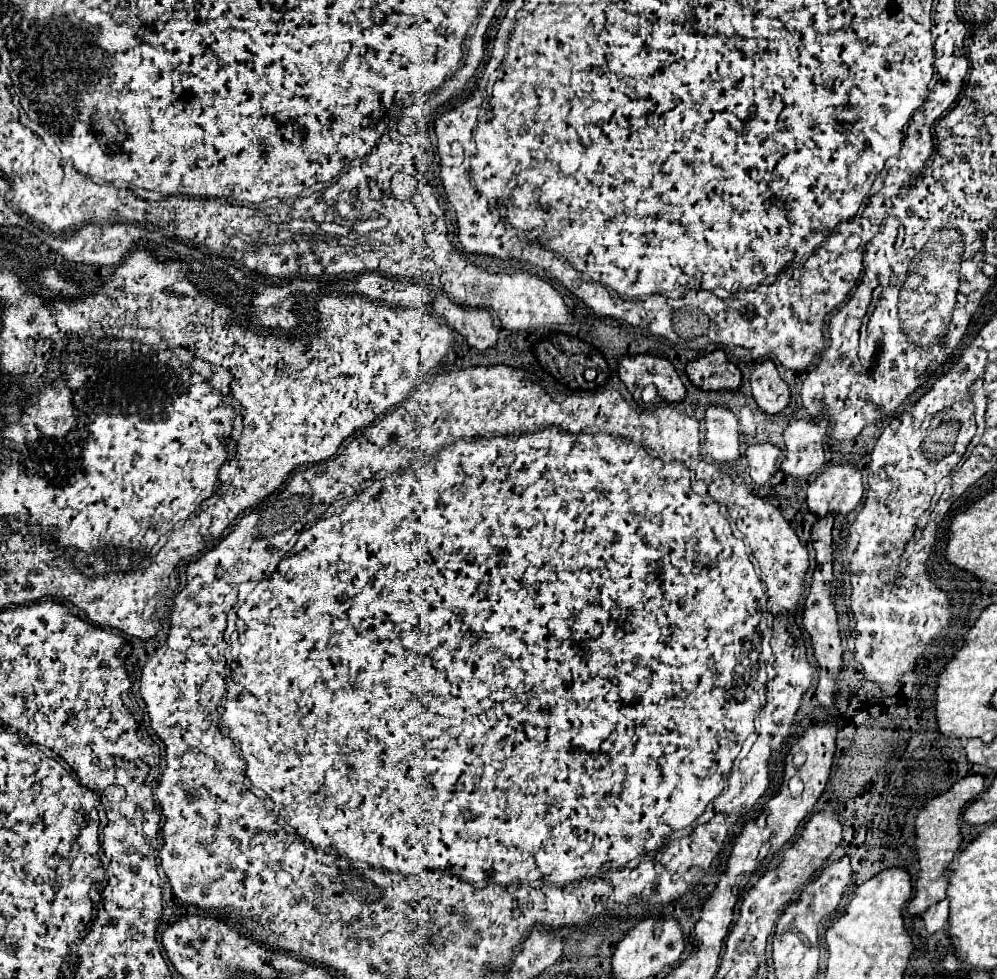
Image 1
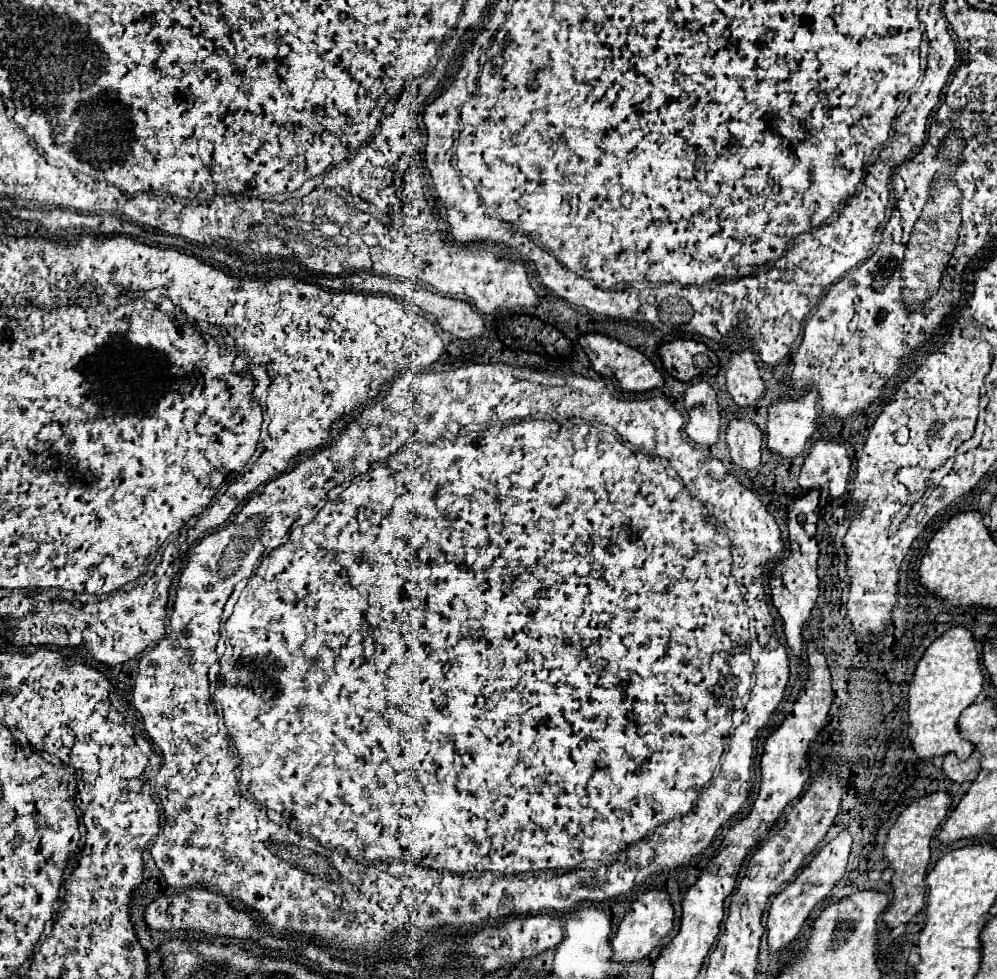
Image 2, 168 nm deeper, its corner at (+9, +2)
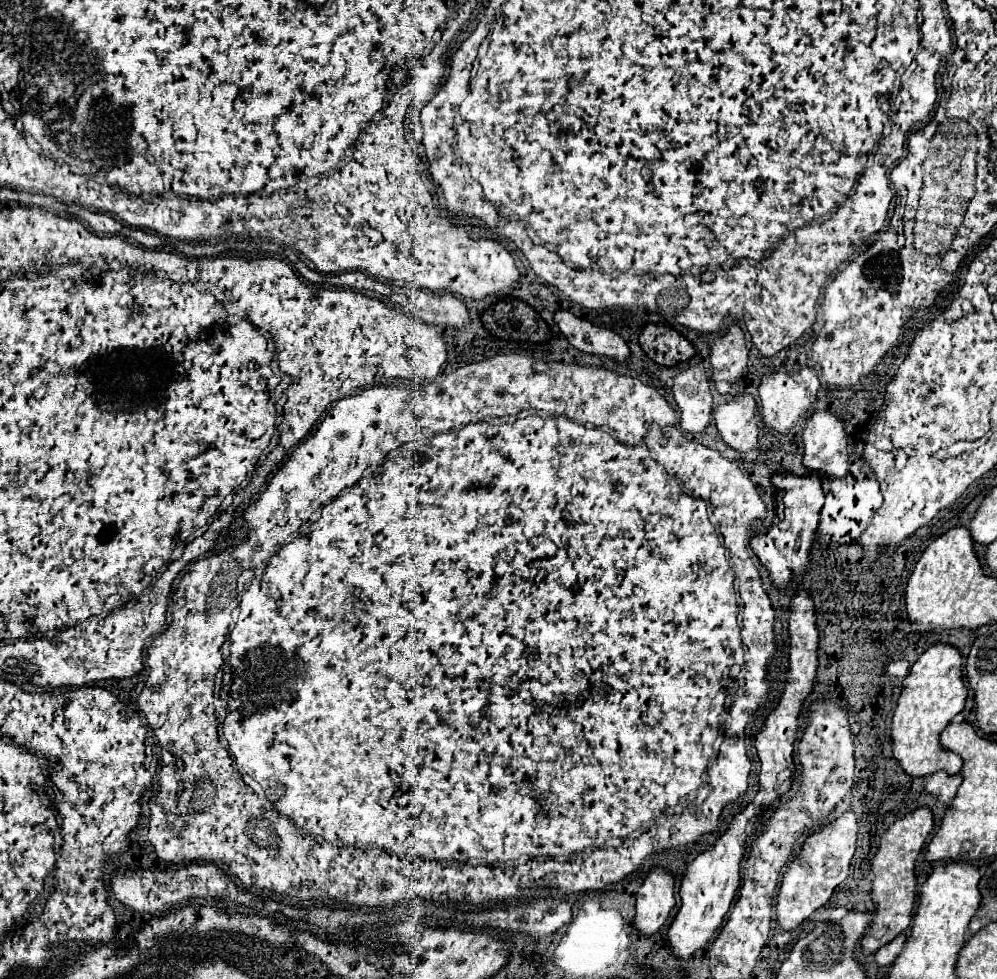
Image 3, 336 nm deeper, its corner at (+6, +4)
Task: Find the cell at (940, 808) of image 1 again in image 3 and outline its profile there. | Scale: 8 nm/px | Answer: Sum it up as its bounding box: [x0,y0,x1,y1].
[861,807,935,953]

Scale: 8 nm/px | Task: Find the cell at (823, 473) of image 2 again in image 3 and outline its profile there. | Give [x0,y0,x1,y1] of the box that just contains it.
[803,411,849,477]

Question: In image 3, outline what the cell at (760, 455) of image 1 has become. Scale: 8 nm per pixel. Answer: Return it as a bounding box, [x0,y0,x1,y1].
[713,395,759,453]

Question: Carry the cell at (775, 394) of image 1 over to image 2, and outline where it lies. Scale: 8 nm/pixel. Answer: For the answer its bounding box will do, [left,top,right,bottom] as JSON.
[726,349,764,407]

